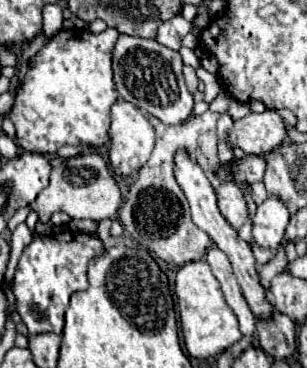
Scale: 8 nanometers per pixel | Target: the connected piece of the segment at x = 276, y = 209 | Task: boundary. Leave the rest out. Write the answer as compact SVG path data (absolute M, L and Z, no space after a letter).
M267 197L253 217L253 239L265 249L277 249L289 223L287 205L279 197Z

